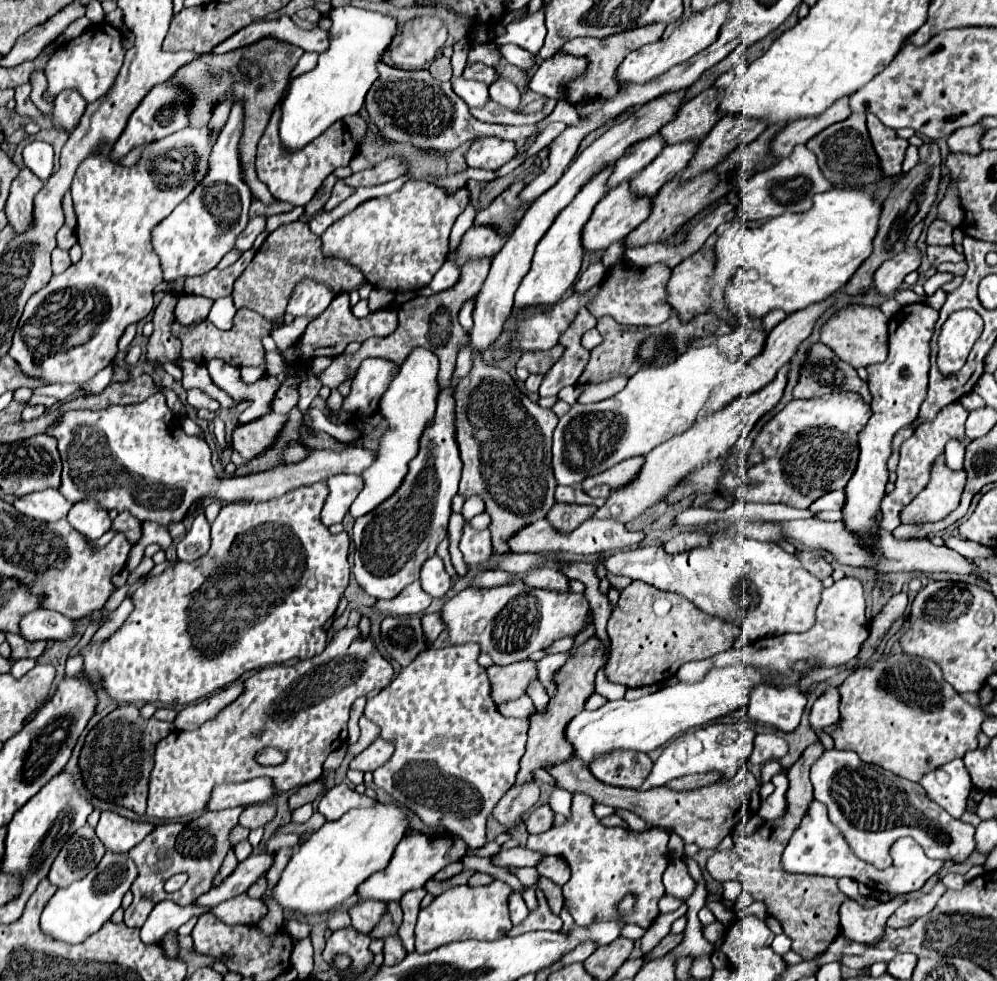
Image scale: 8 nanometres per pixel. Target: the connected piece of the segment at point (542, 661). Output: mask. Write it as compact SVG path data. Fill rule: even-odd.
M567 652L565 654L551 654L551 656L545 656L545 658L539 658L537 660L537 668L539 668L539 678L549 694L549 698L555 696L557 692L557 682L555 682L555 676L557 672L561 670L561 666L565 666L565 660L567 660Z

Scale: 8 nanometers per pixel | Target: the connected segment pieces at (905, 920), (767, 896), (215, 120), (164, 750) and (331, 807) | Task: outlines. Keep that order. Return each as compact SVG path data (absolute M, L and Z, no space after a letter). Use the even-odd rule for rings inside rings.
M939 882L929 894L917 898L917 900L907 900L901 908L897 908L891 918L887 920L887 926L893 926L893 928L903 928L903 926L909 926L913 924L917 918L929 914L933 910L933 906L937 904L937 900L943 896L945 892L945 886Z
M821 740L811 744L801 758L787 770L789 778L789 790L787 790L787 814L775 822L765 822L755 834L735 840L735 850L731 852L715 852L709 862L707 870L709 874L719 880L739 880L743 884L743 890L753 896L753 900L763 900L767 904L767 912L775 916L783 932L793 938L793 950L801 954L805 960L813 958L815 954L823 952L839 934L839 906L845 900L845 894L839 892L837 880L827 876L807 876L807 874L789 874L781 866L779 854L765 852L783 852L793 830L801 822L807 804L813 800L813 786L809 780L809 768L821 758L825 752Z
M229 100L225 102L225 106L223 104L219 104L217 106L217 110L213 112L213 118L210 119L208 126L212 133L217 133L217 131L224 126L227 122L227 116L229 116L229 112L231 112L231 108L229 108Z
M359 628L339 630L327 648L309 660L297 662L297 666L267 666L249 676L243 682L241 696L223 708L213 720L207 720L201 728L193 732L171 732L167 738L159 740L155 746L155 766L149 776L149 802L147 816L161 820L177 820L191 814L203 814L205 804L217 784L223 782L245 782L257 776L269 776L275 780L279 792L287 792L301 784L317 780L323 772L325 752L327 756L341 746L345 740L345 728L349 720L351 704L367 696L375 688L385 688L393 680L393 668L375 650L371 640L363 640ZM261 748L279 748L285 752L287 760L277 766L261 766L255 756Z
M337 784L323 794L319 802L319 812L325 814L327 820L337 820L353 808L371 808L373 804L377 804L375 798L359 794L351 790L347 784Z

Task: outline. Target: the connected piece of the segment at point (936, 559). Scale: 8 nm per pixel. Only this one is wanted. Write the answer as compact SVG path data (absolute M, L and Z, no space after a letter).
M879 528L877 536L879 536L879 546L885 554L885 558L879 564L875 564L875 568L881 572L913 572L913 570L919 570L919 572L955 572L955 574L969 574L969 576L981 578L979 570L973 568L973 564L965 556L961 556L959 552L955 552L947 546L933 546L929 540L897 540L891 536L891 532L885 532L883 528Z

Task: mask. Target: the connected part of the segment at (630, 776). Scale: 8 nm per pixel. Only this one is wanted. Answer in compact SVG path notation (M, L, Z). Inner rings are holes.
M613 750L599 756L589 764L593 776L605 784L621 788L639 788L645 776L653 770L653 760L643 752L633 750Z

